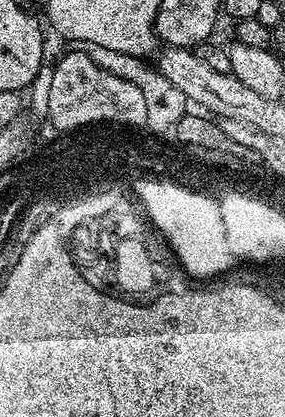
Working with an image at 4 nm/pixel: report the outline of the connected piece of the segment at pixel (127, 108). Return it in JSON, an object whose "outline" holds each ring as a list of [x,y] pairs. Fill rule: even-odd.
{"outline":[[[73,49],[53,65],[51,91],[51,117],[62,128],[81,127],[94,120],[110,117],[120,125],[132,129],[145,127],[147,121],[147,104],[143,93],[129,81],[108,73],[95,61],[91,61],[88,52]]]}

